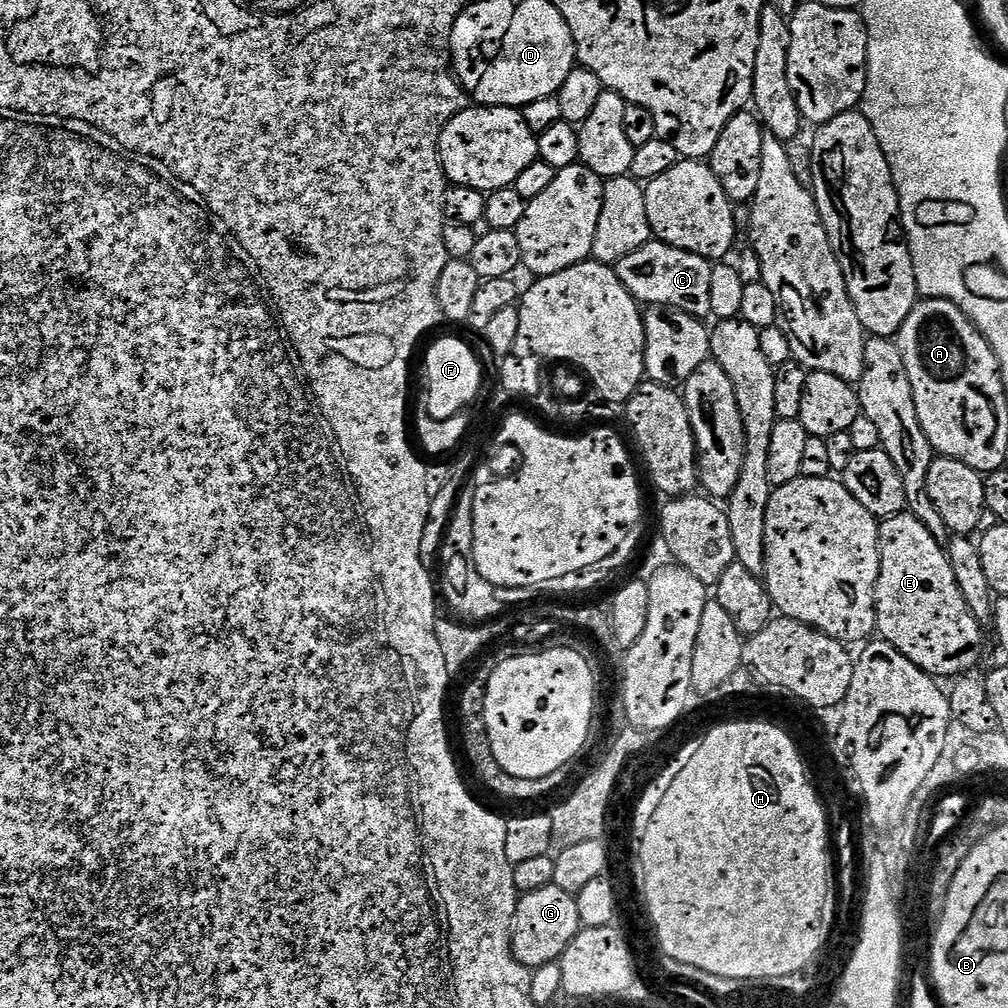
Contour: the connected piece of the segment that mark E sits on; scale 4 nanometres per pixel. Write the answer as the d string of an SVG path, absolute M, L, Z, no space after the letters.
M905 510L896 516L885 516L880 525L880 569L876 583L876 629L879 639L894 646L914 666L924 672L941 674L959 656L964 656L980 640L982 625L976 621L966 598L962 598L962 590L958 590L958 578L954 578L954 570L950 570L950 562L945 545L926 530L919 518Z

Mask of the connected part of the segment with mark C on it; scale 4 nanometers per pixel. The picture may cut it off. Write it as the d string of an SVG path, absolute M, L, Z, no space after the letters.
M653 238L642 247L627 252L616 261L614 267L628 293L645 305L681 308L683 312L701 318L707 317L712 311L710 306L712 264L706 256L675 248Z

